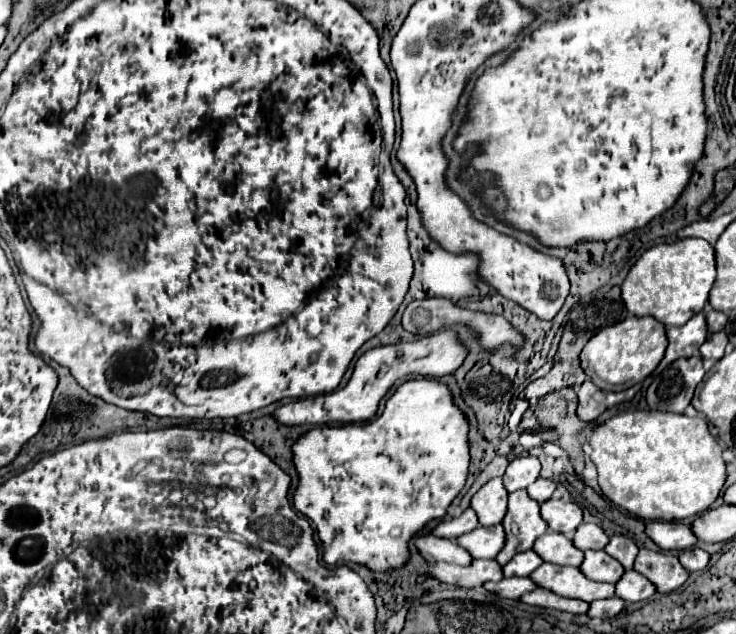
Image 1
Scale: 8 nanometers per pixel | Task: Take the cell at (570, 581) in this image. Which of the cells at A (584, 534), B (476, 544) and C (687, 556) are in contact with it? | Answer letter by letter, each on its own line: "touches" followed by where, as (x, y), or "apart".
A: apart
B: apart
C: apart

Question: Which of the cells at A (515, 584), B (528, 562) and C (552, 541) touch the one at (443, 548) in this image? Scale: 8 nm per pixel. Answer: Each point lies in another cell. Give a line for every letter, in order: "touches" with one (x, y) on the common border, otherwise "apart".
A: apart
B: apart
C: apart

